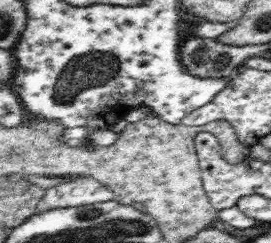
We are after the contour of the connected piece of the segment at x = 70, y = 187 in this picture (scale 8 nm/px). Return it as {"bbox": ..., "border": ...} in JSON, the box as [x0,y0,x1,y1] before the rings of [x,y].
{"bbox":[37,177,115,210],"border":[[[70,177],[70,181],[46,189],[37,210],[63,209],[67,207],[91,206],[115,200],[115,193],[95,178]]]}

